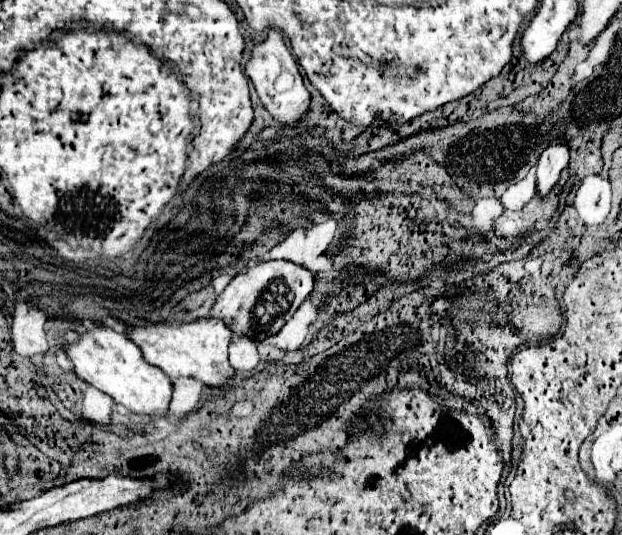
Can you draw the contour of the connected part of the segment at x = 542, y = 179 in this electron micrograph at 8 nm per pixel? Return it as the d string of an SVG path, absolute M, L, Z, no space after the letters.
M561 139L547 145L547 149L541 153L539 165L537 165L537 191L541 195L549 193L549 189L557 183L559 173L569 163L569 145Z

